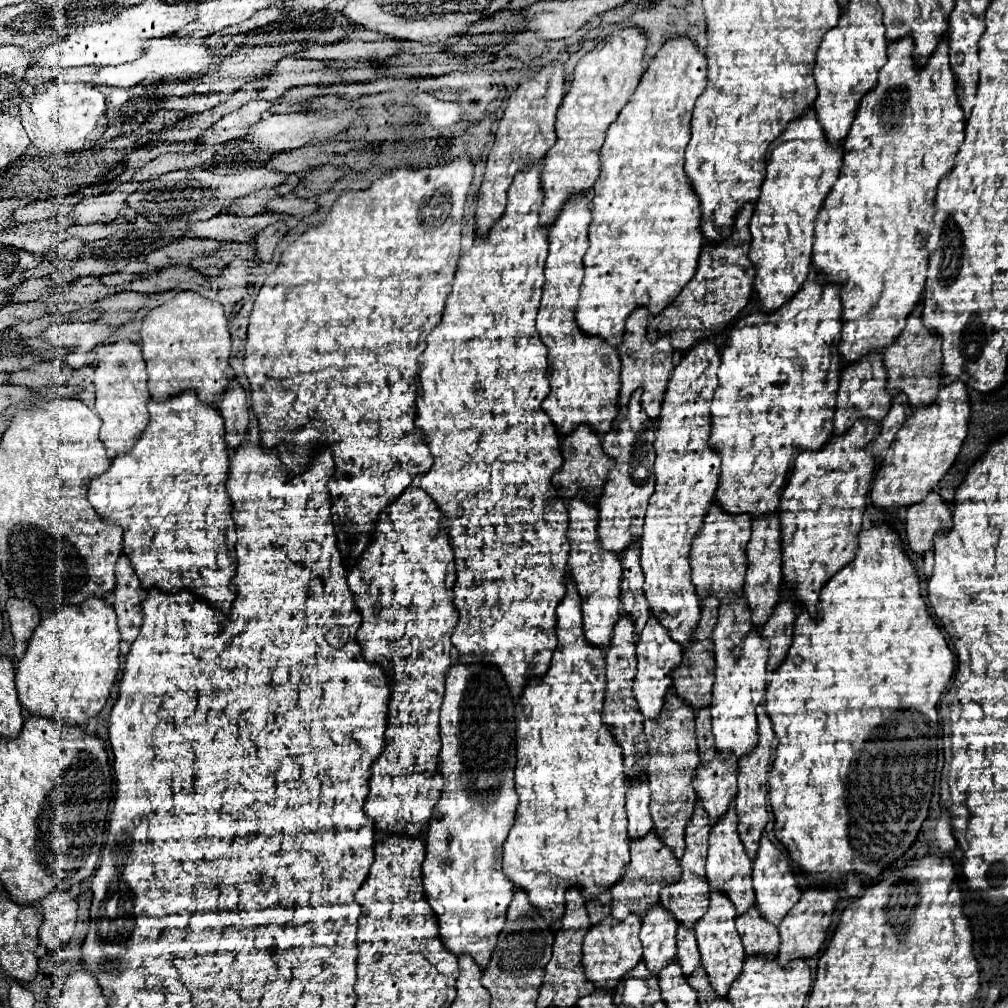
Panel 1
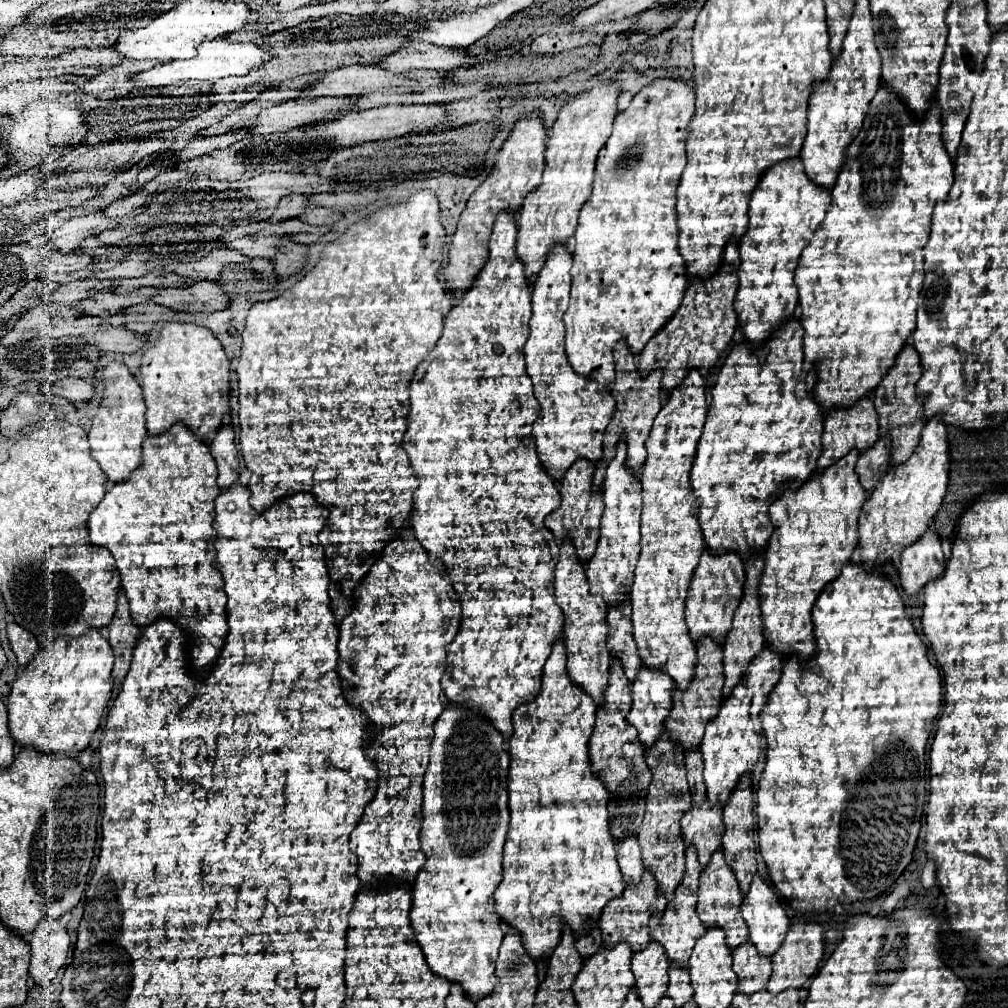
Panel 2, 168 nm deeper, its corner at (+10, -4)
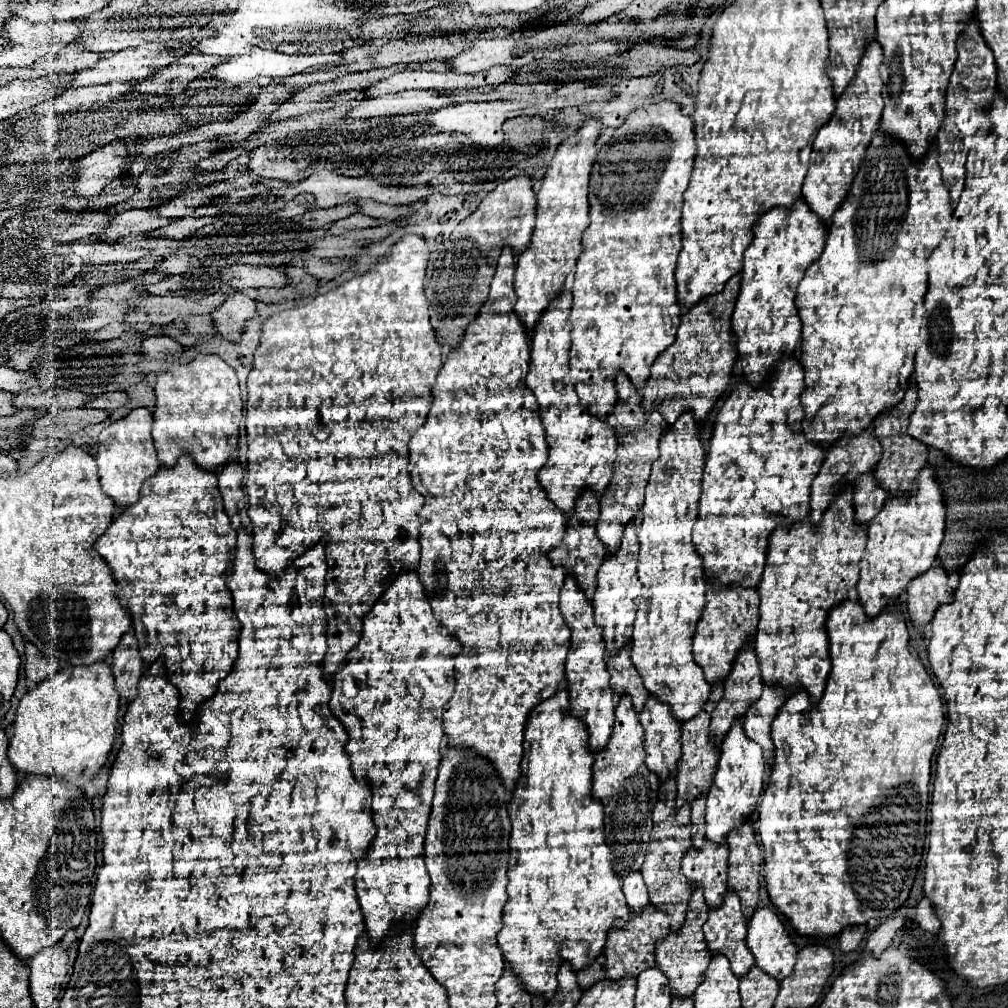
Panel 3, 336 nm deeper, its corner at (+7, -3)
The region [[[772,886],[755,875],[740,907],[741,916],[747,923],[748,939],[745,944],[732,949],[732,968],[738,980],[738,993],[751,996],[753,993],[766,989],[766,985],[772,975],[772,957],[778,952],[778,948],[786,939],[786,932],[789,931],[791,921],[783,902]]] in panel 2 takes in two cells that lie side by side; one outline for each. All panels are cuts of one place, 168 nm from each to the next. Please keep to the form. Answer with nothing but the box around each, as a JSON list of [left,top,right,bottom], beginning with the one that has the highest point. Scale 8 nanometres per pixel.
[[740,875,791,959],[732,940,772,996]]

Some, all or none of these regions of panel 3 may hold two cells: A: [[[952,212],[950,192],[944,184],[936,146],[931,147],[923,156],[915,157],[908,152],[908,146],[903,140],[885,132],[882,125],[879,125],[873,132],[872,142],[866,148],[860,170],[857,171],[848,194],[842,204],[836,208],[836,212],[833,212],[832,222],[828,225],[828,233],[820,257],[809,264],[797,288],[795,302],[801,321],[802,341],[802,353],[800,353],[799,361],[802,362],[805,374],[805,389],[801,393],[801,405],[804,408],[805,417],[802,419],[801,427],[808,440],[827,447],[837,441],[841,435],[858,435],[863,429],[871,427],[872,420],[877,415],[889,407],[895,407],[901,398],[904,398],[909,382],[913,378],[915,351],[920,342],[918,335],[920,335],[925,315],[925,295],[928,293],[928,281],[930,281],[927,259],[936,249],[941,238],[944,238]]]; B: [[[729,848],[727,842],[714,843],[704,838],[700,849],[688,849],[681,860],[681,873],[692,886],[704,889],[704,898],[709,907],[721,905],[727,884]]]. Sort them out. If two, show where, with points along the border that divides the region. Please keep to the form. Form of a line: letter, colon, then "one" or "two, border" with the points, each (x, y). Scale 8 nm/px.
A: one
B: one

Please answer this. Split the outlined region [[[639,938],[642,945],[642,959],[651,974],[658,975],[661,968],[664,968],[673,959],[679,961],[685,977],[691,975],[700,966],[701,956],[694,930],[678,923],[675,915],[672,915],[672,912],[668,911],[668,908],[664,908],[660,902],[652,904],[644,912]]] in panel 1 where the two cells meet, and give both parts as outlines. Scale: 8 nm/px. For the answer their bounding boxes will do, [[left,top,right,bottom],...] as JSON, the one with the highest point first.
[[639,902,678,975],[676,923,701,977]]

